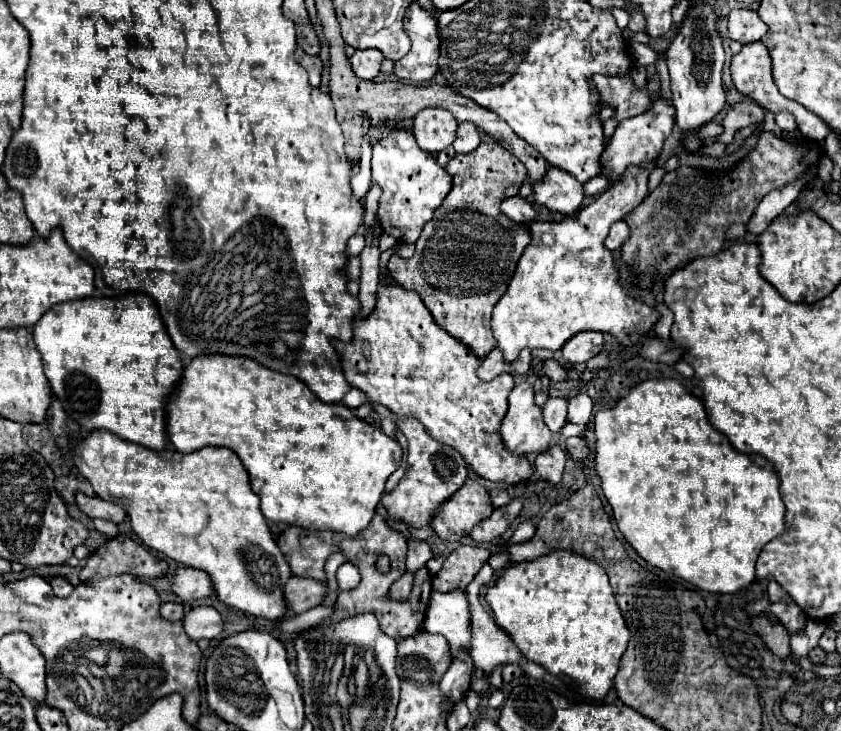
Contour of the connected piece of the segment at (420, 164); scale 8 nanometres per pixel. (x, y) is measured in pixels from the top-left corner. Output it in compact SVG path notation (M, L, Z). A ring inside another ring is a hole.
M395 130L389 136L381 136L373 144L371 156L373 182L383 190L379 198L379 222L385 234L395 236L399 242L417 242L421 228L433 218L435 208L441 206L451 190L451 176L441 168L435 156L421 152L413 134Z

